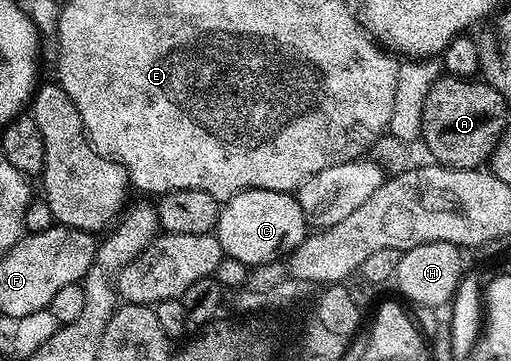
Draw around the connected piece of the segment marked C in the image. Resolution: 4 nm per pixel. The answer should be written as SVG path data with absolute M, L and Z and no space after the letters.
M248 188L223 201L214 234L226 256L255 266L287 257L304 240L308 231L302 206L298 206L293 193Z

